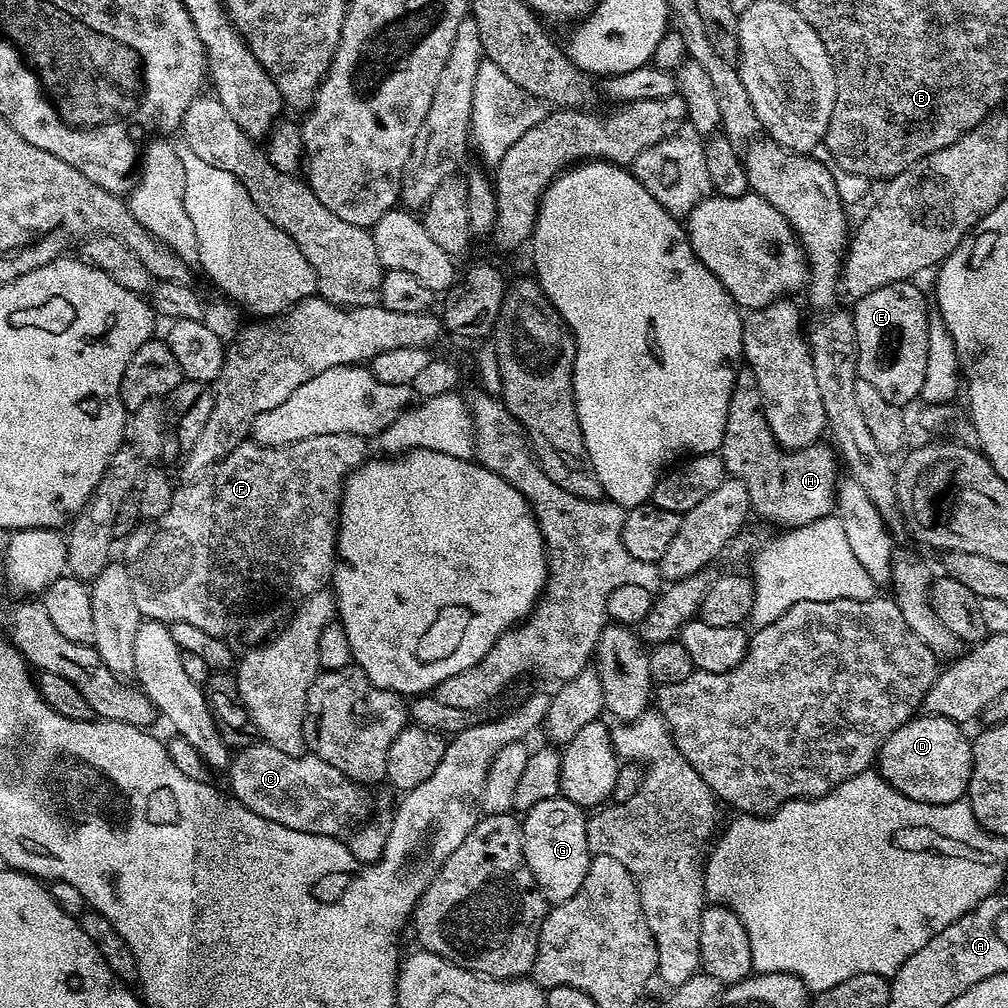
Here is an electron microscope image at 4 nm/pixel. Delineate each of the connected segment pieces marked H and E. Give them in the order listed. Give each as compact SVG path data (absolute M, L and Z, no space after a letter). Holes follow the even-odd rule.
M747 366L741 367L736 374L736 381L732 387L732 393L730 394L730 406L728 407L728 413L726 414L726 426L724 427L724 437L720 443L718 453L725 464L725 470L727 475L733 480L741 480L746 486L746 494L748 495L748 503L750 505L751 511L756 512L764 520L769 520L772 524L781 524L779 527L781 529L787 530L789 528L801 528L806 526L810 522L814 522L818 518L823 516L833 515L836 506L836 493L838 491L838 479L836 480L836 464L838 468L838 456L835 451L827 443L817 442L814 444L808 444L804 448L784 448L777 440L774 438L774 434L770 430L770 426L766 422L766 414L764 413L764 403L762 402L762 390L758 390L758 378L754 378L754 374Z
M896 280L866 294L855 301L852 320L856 324L856 371L859 379L870 382L882 398L891 404L907 406L919 397L922 382L926 378L928 357L928 314L930 304L915 288L915 283ZM876 344L888 344L888 348L876 348Z

